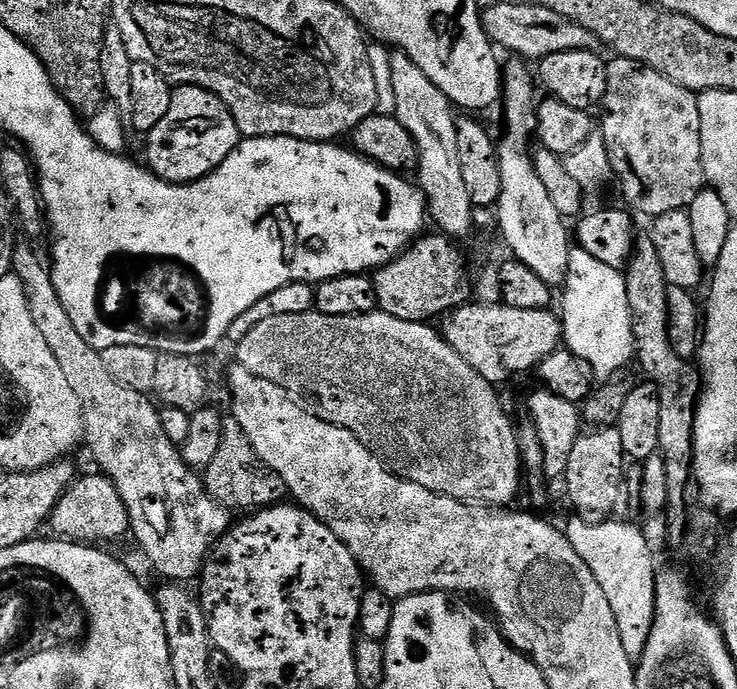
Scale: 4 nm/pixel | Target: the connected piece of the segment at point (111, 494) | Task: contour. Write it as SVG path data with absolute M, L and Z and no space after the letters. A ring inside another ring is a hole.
M103 474L84 476L73 480L70 487L54 506L50 517L50 528L57 537L73 542L100 542L96 540L116 540L128 536L130 525L126 502L118 494L114 482Z

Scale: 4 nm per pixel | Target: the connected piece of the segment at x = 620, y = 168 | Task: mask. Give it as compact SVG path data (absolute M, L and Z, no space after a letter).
M625 56L609 59L607 65L604 117L599 117L598 132L606 142L613 177L624 191L623 203L647 218L685 211L706 187L699 95Z

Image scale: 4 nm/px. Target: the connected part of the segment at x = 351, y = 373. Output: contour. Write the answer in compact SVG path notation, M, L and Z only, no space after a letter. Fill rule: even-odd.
M318 311L303 312L302 314L278 314L278 318L266 318L266 322L258 322L246 338L238 341L240 348L236 352L235 359L250 374L258 374L278 386L282 386L287 392L295 394L297 397L305 398L309 396L315 407L322 410L324 419L332 424L342 426L358 438L377 458L383 462L388 471L401 476L404 480L414 482L418 486L426 486L426 490L438 492L442 496L453 496L455 500L467 500L477 504L487 504L489 506L508 506L512 499L522 492L522 465L520 463L520 438L517 425L512 425L512 420L508 417L508 412L504 409L504 404L500 401L497 385L486 382L474 366L470 366L447 342L439 331L432 329L431 323L419 324L418 322L402 322L402 318L394 318L390 314L382 311L367 312L361 316L331 316Z

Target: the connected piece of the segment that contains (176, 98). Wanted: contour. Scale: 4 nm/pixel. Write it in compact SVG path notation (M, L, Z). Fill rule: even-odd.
M181 84L173 91L170 98L170 110L162 117L162 122L154 126L152 132L147 133L148 160L147 167L156 175L170 184L189 184L192 180L201 180L206 174L210 174L222 162L226 162L228 155L240 145L242 137L230 110L213 92L205 88L199 88L197 84Z

